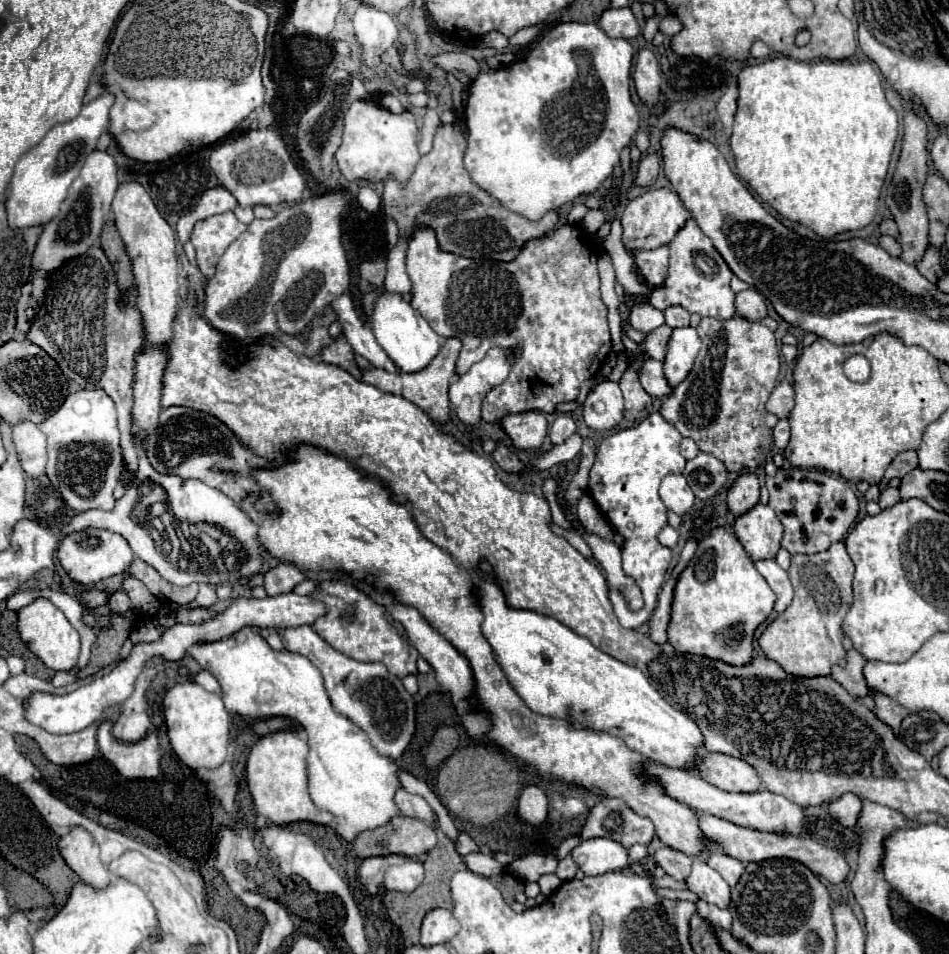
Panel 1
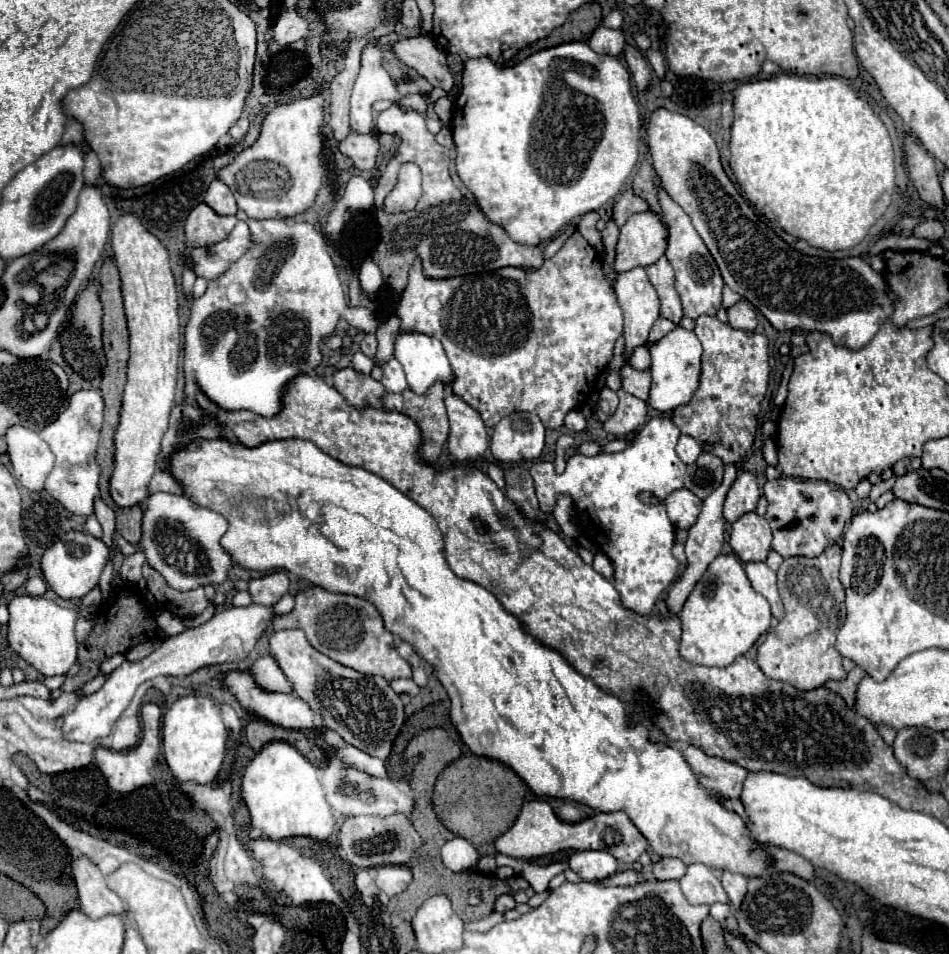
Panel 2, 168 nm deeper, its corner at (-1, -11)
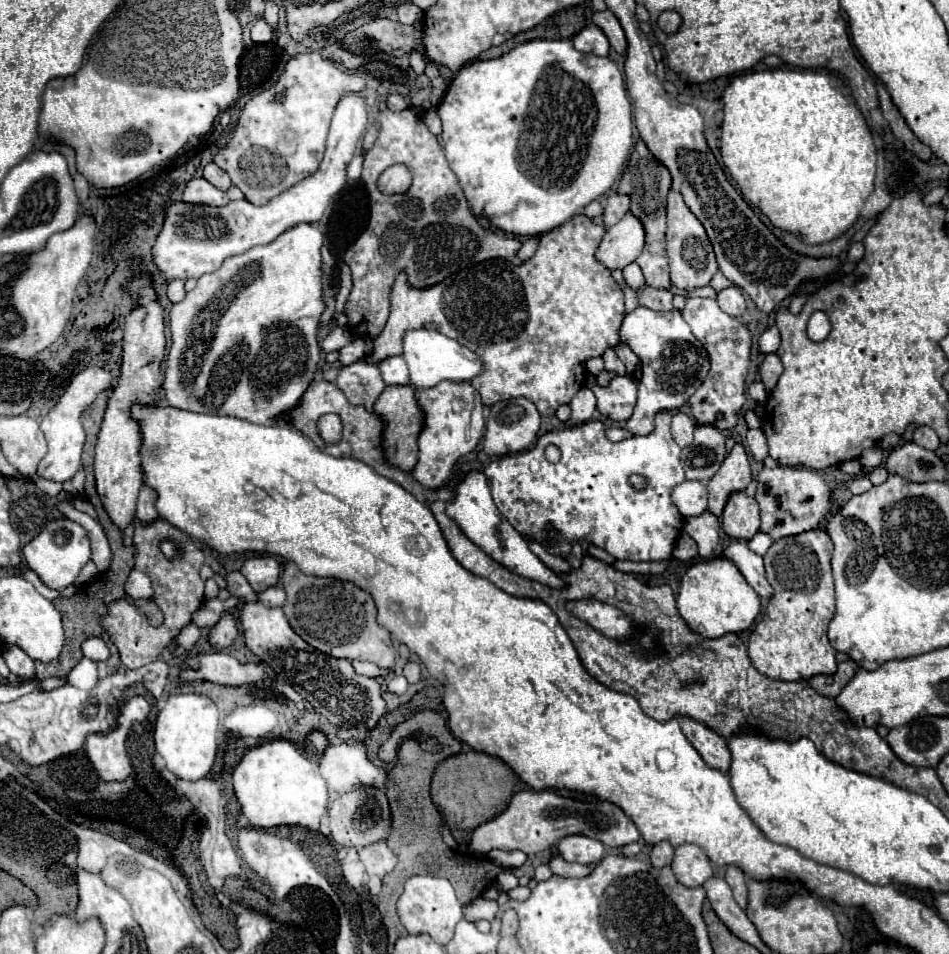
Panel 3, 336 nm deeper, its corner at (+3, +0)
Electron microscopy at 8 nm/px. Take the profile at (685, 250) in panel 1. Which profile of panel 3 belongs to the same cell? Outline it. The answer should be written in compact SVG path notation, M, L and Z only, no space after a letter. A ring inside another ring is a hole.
M671 191L667 197L667 255L669 255L669 269L671 269L671 283L679 289L695 289L709 285L711 277L715 275L717 261L711 247L711 241L705 233L705 227L701 221L689 211L689 207L683 201L683 195L677 191Z

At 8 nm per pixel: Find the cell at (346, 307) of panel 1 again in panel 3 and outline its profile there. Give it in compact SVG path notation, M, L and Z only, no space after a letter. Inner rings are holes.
M401 355L389 357L389 359L381 361L377 367L381 371L385 385L409 385L409 369Z

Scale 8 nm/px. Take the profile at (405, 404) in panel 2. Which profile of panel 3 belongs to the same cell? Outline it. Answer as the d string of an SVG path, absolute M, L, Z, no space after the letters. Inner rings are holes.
M409 385L401 387L387 387L381 397L375 403L373 413L383 421L383 433L381 433L381 447L383 447L383 457L391 467L397 467L401 471L411 471L419 459L419 449L417 449L417 437L423 427L423 411L419 409L413 389Z

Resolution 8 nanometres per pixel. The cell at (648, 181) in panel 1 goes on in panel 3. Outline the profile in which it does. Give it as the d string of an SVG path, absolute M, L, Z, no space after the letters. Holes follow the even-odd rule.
M617 193L609 195L607 203L605 203L605 211L603 211L605 229L615 225L627 211L629 211L629 197L627 195L617 195Z

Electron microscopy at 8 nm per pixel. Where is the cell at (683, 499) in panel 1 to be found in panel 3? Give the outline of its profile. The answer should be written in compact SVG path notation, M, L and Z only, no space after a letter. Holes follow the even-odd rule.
M683 481L673 489L673 501L685 517L701 515L707 509L707 489L699 481Z

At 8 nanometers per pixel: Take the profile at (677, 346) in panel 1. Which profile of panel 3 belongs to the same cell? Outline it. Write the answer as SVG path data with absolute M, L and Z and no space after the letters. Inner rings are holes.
M639 305L625 315L619 329L621 343L629 345L641 361L639 399L633 417L627 421L627 429L635 435L649 435L655 425L653 419L659 411L671 411L683 407L689 397L699 389L709 371L709 355L701 341L691 333L691 327L683 321L681 311L653 311Z

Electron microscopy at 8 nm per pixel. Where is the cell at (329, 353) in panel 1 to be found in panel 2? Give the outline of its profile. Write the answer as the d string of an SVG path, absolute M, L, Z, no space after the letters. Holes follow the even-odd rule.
M353 368L335 370L333 384L355 408L363 408L363 406L381 408L381 404L383 404L381 402L383 394L385 394L383 384L373 380L371 376L355 372Z

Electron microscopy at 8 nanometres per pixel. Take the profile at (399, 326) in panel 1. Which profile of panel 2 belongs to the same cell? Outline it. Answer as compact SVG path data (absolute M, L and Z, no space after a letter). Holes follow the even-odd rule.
M421 332L395 334L395 358L403 366L409 388L425 394L435 380L451 382L453 370L441 342Z

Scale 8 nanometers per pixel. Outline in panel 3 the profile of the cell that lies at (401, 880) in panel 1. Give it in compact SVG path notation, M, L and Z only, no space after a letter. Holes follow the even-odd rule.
M383 841L365 845L365 847L357 849L357 853L359 853L359 859L365 865L365 869L367 869L369 875L383 877L389 871L393 871L393 867L397 863L397 857L389 851L389 847Z

